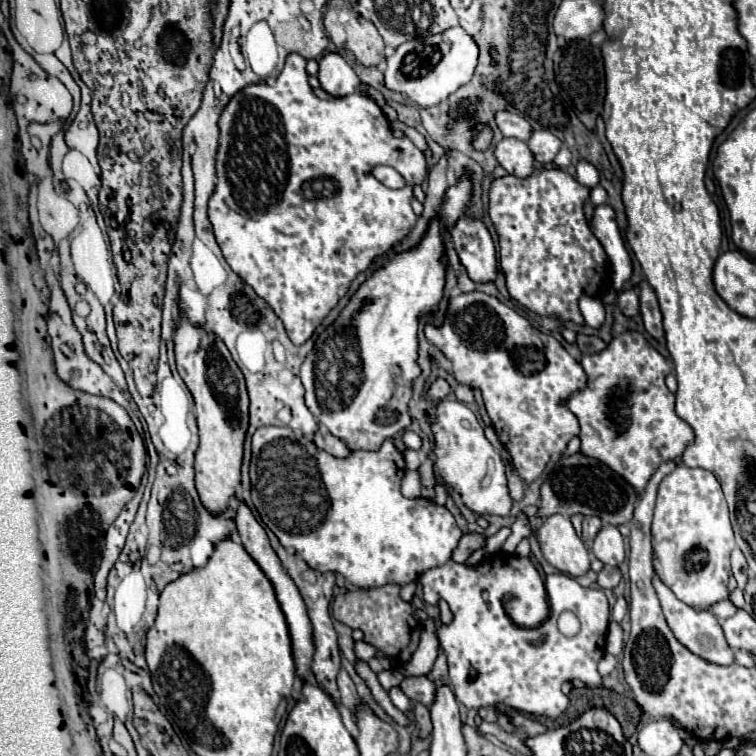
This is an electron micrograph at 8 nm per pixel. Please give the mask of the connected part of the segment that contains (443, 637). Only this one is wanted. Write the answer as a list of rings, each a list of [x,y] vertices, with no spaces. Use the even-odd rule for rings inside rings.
[[[493,553],[475,567],[447,561],[441,567],[421,573],[417,583],[423,589],[425,603],[435,605],[439,599],[445,599],[453,613],[451,623],[437,627],[437,639],[447,655],[449,681],[459,703],[467,709],[497,709],[503,705],[523,713],[557,719],[567,709],[567,695],[561,691],[565,681],[581,679],[589,687],[601,685],[597,663],[605,655],[609,601],[601,589],[581,587],[573,577],[565,577],[565,573],[547,575],[545,589],[551,605],[547,621],[533,629],[517,627],[503,609],[505,571],[515,575],[517,565],[531,565],[531,559]],[[563,611],[575,613],[581,621],[581,631],[573,637],[565,637],[557,631],[557,617]]]

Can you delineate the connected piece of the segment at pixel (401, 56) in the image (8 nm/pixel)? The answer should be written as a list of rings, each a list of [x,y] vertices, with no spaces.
[[[451,27],[439,35],[413,39],[397,47],[397,51],[387,57],[385,85],[387,89],[405,93],[419,107],[433,107],[447,99],[461,85],[469,83],[477,67],[479,47],[475,39],[463,27]]]

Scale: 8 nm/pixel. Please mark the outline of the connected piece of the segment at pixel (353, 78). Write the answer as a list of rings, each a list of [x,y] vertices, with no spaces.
[[[329,51],[319,59],[319,81],[327,93],[337,97],[355,93],[359,85],[359,77],[345,61],[341,51]]]

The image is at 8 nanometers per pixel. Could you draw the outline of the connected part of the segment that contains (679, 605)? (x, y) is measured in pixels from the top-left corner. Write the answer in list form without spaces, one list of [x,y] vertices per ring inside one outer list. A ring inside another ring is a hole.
[[[655,575],[653,579],[653,585],[655,585],[655,591],[659,595],[659,601],[661,601],[661,607],[663,607],[663,613],[665,613],[665,619],[671,627],[671,631],[675,633],[675,637],[689,649],[693,651],[695,655],[711,661],[711,663],[717,663],[717,665],[731,665],[733,663],[733,651],[731,647],[727,645],[725,637],[723,637],[723,631],[721,631],[721,625],[717,623],[717,619],[713,617],[711,611],[695,611],[693,607],[687,607],[683,601],[679,601],[675,597],[675,593],[665,587],[659,577]]]

